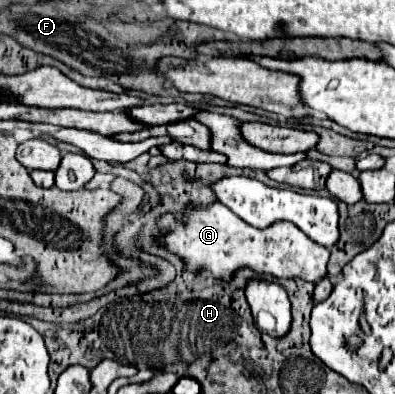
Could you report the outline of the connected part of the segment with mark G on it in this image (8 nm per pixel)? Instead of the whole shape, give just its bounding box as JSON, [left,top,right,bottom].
[161,203,329,283]

